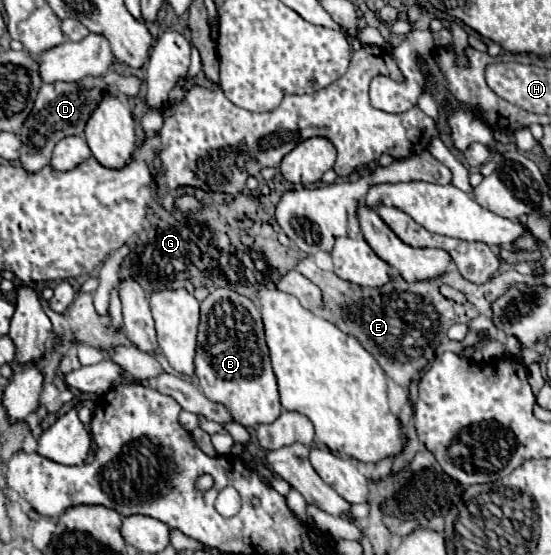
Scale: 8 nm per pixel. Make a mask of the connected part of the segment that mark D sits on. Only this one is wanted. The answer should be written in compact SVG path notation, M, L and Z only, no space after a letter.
M109 72L101 78L83 78L83 82L69 82L69 84L55 82L55 84L43 84L39 88L33 110L25 118L19 130L19 140L21 140L19 162L25 172L33 174L39 172L43 166L47 166L51 160L51 150L61 138L69 134L83 134L83 124L91 116L91 110L95 110L95 106L99 104L99 98L107 86L111 86L111 90L115 92L121 92L123 96L137 96L141 82L135 76L121 76Z

